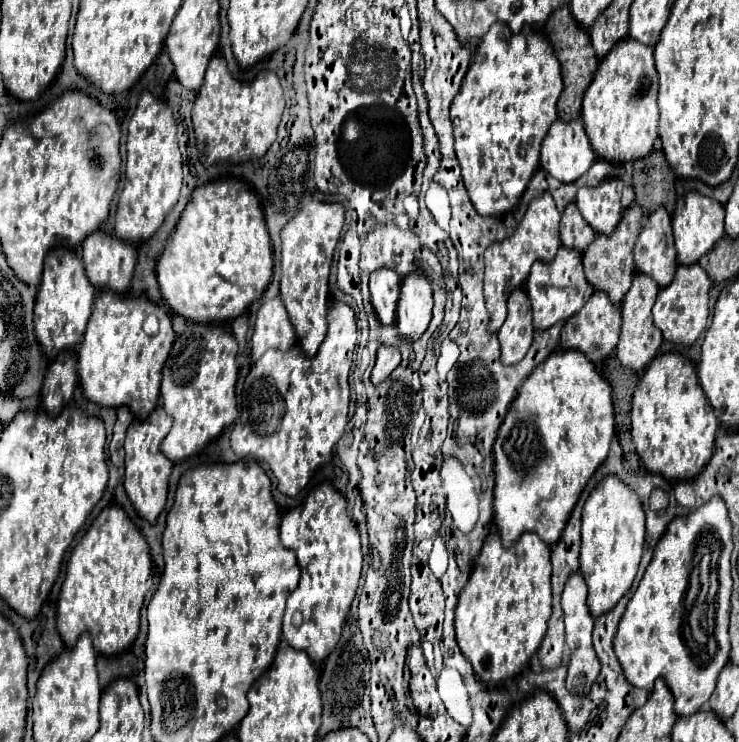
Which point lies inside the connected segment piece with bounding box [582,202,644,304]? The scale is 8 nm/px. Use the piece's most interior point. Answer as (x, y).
(608, 265)

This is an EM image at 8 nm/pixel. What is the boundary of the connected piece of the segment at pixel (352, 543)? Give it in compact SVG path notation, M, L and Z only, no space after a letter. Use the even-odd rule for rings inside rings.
M332 482L316 486L300 506L282 516L280 540L286 548L296 552L298 566L302 570L300 584L286 602L282 636L292 648L306 650L308 656L320 664L340 640L362 570L360 534L356 522L350 518L344 494L340 494ZM296 612L302 612L304 618L298 628L292 622Z

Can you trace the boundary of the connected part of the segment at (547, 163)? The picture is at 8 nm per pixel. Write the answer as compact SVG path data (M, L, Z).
M556 120L552 128L548 130L546 138L542 140L542 152L540 152L540 166L550 172L560 182L574 182L580 178L596 160L596 154L592 152L592 146L588 144L584 124L582 120L572 120L572 124L564 124L564 120Z

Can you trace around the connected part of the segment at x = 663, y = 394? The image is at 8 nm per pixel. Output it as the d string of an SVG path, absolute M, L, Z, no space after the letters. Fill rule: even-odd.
M678 352L660 354L650 362L634 390L630 420L632 442L642 464L666 480L696 478L712 456L718 420L700 388L696 366Z

